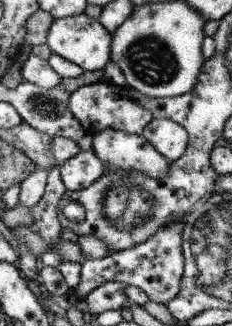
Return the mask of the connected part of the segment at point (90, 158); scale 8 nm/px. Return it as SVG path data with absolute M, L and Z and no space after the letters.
M80 150L74 157L60 165L60 175L68 191L79 192L96 183L106 167L94 151Z

